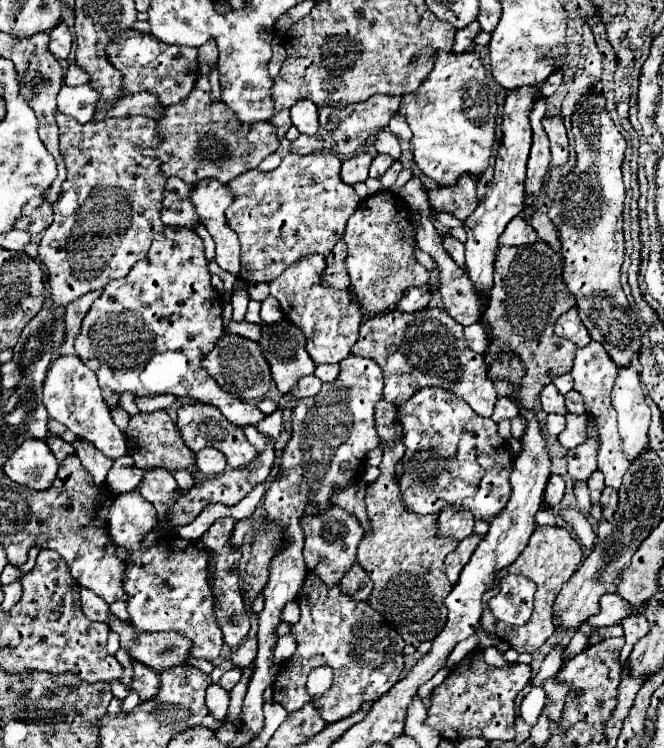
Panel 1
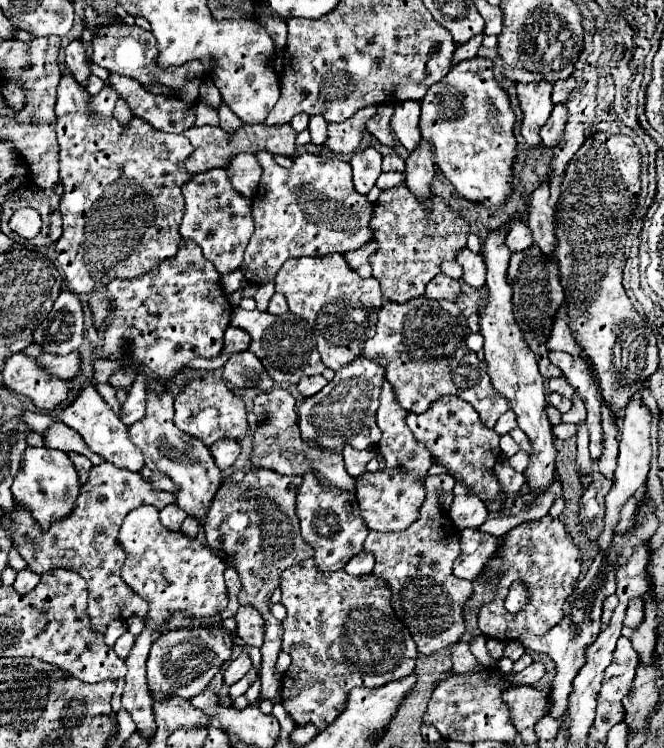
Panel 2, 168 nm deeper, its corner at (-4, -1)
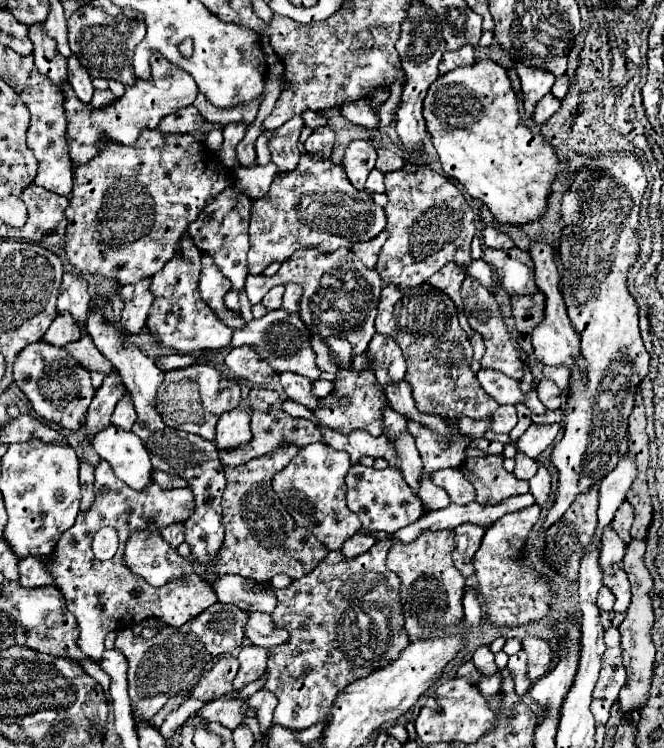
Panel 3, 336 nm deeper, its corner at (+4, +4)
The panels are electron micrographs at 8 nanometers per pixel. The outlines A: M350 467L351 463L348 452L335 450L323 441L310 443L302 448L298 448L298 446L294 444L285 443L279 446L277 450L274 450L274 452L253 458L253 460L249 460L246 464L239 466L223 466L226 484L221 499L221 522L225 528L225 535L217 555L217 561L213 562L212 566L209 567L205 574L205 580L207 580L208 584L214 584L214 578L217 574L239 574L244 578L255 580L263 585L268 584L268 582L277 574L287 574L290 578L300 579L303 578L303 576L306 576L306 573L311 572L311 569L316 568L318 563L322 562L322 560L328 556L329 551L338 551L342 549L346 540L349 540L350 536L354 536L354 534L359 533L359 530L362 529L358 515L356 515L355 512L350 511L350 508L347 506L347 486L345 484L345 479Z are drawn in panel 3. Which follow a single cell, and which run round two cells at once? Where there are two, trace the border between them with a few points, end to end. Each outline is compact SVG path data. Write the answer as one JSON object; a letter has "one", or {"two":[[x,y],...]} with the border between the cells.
{"A":{"two":[[299,448],[285,466],[271,479],[271,488],[286,511],[328,551]]}}

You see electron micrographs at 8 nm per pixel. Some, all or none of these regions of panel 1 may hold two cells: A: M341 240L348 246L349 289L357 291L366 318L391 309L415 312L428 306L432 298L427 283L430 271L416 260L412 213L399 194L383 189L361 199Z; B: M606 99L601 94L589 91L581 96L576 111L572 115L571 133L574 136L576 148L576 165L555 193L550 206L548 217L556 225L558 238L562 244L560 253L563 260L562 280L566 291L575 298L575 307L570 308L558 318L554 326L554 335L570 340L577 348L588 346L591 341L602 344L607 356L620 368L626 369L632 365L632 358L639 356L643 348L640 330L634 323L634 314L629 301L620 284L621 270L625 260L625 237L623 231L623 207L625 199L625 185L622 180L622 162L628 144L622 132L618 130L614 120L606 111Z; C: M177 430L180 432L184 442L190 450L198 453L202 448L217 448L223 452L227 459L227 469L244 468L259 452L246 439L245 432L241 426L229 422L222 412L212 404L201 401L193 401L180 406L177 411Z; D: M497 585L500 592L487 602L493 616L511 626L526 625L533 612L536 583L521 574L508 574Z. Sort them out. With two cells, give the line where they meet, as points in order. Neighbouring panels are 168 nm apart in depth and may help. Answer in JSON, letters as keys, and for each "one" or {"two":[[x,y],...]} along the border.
{"A":{"two":[[427,283],[410,286],[401,295],[396,304],[397,308]]},"B":{"two":[[575,306],[577,315],[592,340]]},"C":"one","D":"one"}

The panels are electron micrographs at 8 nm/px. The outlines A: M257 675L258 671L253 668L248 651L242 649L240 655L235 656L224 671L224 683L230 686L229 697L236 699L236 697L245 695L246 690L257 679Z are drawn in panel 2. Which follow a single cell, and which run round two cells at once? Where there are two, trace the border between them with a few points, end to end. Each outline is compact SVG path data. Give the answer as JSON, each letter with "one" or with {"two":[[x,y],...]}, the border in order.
{"A":{"two":[[252,668],[241,676],[230,686]]}}

